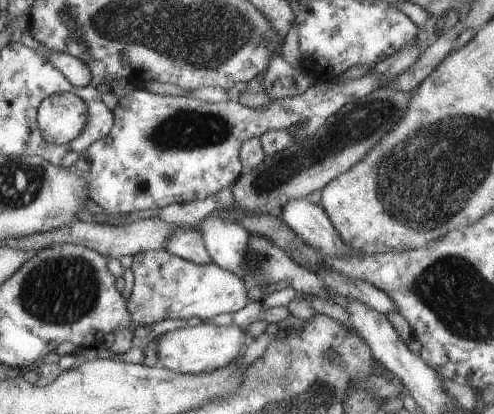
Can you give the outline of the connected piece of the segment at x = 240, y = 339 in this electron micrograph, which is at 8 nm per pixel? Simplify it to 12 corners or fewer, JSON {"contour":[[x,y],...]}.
{"contour":[[211,320],[155,338],[157,366],[179,374],[226,367],[250,337]]}

